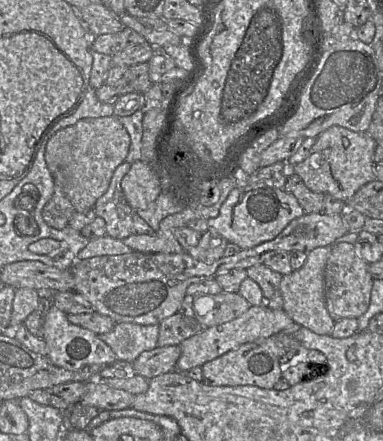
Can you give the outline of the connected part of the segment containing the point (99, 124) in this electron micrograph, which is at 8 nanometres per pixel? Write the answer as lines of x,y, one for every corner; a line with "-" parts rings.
115,115
80,119
76,124
49,136
45,161
55,184
60,186
77,212
94,208
96,201
107,191
116,168
126,160
130,136

